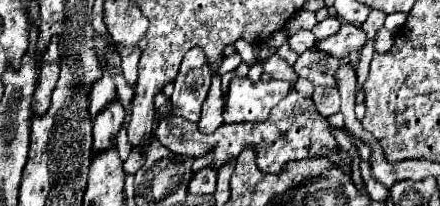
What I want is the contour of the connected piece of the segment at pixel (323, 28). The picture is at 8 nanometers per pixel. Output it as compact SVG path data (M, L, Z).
M327 17L327 19L323 19L321 23L317 23L317 25L313 27L313 35L315 35L317 39L327 39L327 37L331 37L335 31L339 31L339 27L341 27L341 21L339 21L339 19Z

